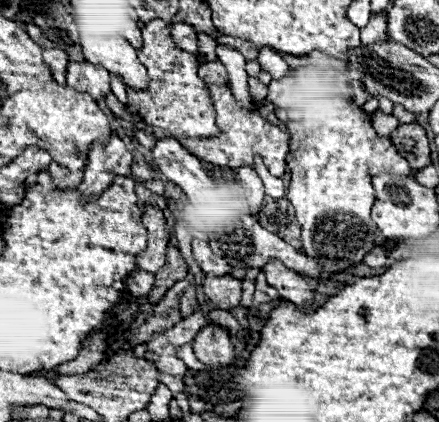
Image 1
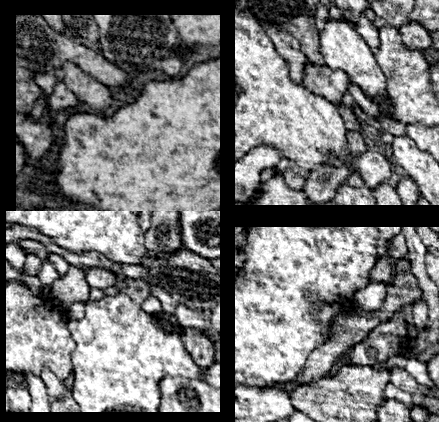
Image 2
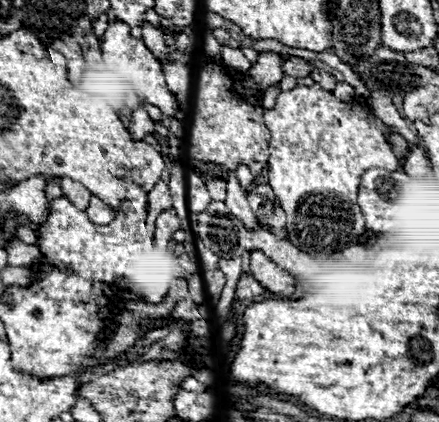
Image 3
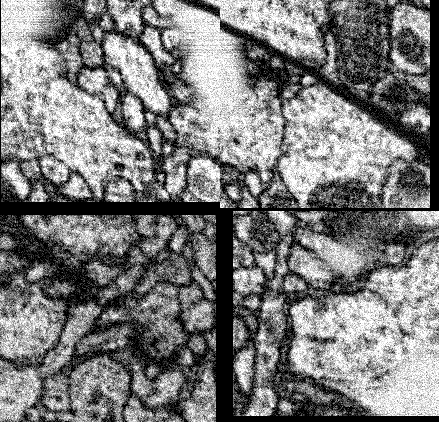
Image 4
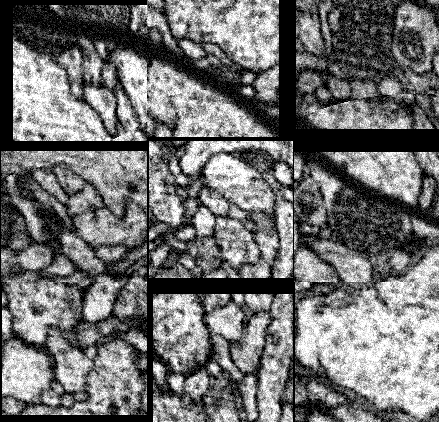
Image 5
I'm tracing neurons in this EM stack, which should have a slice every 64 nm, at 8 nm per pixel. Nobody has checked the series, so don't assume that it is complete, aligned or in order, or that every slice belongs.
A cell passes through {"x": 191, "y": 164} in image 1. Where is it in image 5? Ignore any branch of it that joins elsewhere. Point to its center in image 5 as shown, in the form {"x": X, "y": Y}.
{"x": 244, "y": 187}

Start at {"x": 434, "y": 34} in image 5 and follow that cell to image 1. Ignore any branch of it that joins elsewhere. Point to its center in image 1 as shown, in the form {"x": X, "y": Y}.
{"x": 418, "y": 20}

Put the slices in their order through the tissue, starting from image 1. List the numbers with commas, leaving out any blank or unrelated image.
1, 2, 3, 4, 5

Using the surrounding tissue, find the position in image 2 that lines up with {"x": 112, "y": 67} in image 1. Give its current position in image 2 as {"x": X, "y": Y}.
{"x": 347, "y": 60}

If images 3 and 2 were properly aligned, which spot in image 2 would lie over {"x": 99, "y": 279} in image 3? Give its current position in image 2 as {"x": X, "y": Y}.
{"x": 310, "y": 285}

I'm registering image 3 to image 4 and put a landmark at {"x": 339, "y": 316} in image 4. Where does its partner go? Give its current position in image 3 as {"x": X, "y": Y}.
{"x": 300, "y": 320}

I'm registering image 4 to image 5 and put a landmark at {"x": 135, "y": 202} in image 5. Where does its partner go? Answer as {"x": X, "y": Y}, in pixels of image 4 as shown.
{"x": 120, "y": 192}

